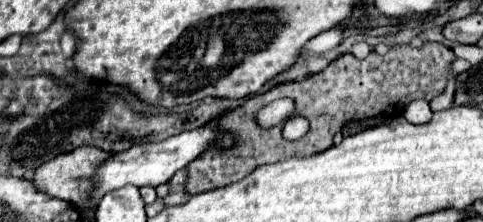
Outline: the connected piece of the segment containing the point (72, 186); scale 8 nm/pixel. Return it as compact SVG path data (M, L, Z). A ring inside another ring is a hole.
M77 147L69 153L63 153L55 159L51 159L49 163L41 165L41 169L35 171L35 177L33 177L33 183L45 191L47 195L51 197L59 197L59 199L65 199L65 201L71 201L71 203L81 203L87 199L89 191L91 191L91 179L95 177L97 173L97 167L103 165L107 159L109 159L111 153L99 149L99 147Z

